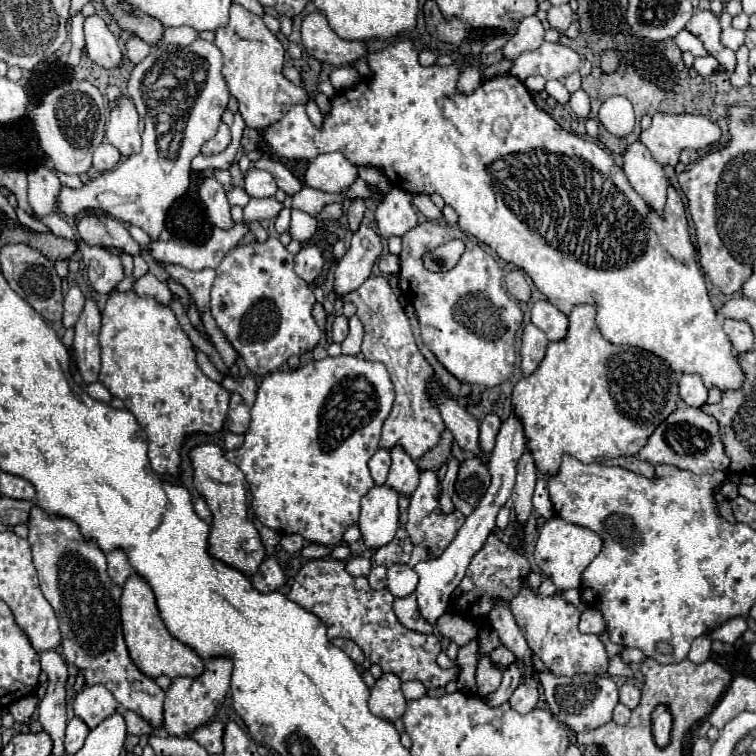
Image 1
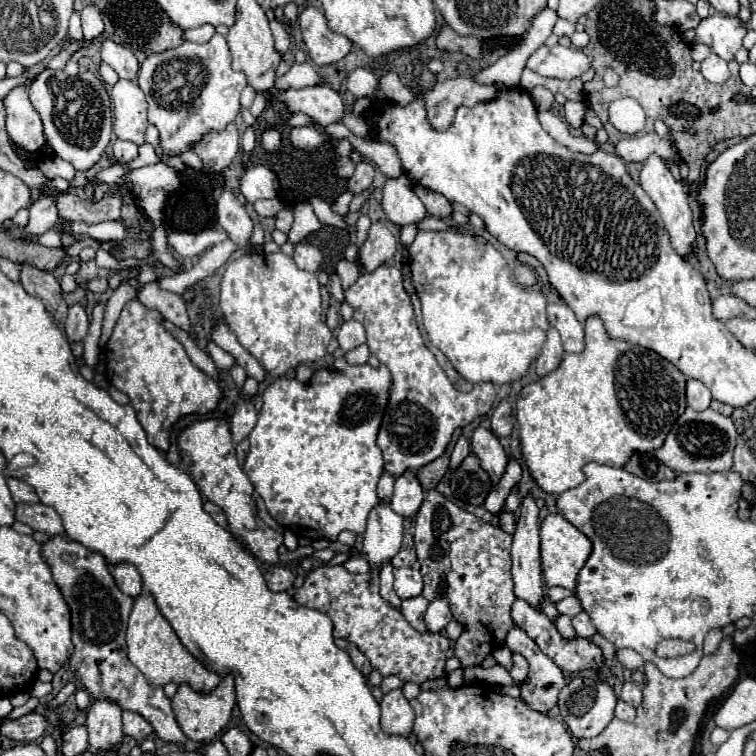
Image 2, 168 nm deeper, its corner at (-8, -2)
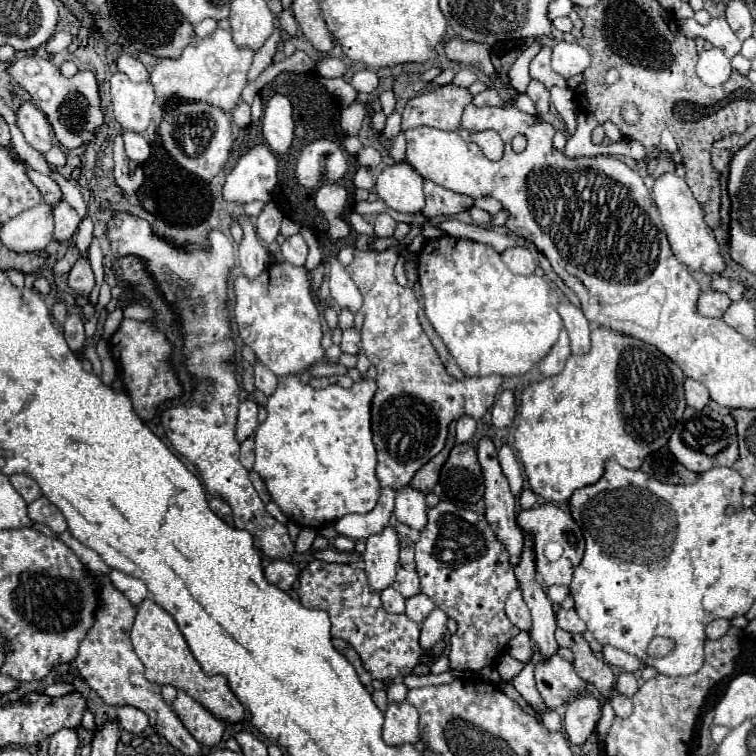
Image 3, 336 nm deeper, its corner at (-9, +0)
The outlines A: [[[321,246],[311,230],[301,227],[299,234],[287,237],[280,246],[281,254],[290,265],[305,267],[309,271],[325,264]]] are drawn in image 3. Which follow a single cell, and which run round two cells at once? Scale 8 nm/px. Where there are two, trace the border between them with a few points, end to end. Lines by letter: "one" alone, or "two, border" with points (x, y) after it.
A: two, border (299, 232), (308, 249), (304, 260), (305, 266)

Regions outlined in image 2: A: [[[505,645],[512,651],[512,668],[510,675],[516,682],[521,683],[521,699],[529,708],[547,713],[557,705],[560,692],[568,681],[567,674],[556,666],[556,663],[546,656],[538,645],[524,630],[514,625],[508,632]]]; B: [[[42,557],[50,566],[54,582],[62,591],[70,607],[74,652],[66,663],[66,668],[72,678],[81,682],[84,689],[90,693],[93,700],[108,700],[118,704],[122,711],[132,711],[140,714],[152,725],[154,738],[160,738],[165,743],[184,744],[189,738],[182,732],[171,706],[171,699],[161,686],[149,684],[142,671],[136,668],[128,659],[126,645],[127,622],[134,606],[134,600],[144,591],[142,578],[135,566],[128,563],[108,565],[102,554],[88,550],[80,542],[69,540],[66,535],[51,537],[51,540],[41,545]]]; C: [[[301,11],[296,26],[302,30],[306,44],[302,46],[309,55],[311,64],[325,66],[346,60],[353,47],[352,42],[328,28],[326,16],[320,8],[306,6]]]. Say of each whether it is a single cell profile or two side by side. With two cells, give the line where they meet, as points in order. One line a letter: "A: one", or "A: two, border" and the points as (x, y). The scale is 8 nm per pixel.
A: two, border (512, 651), (517, 651), (528, 664), (527, 674), (520, 682)
B: two, border (110, 566), (110, 573), (116, 586), (126, 595), (134, 598)
C: one

